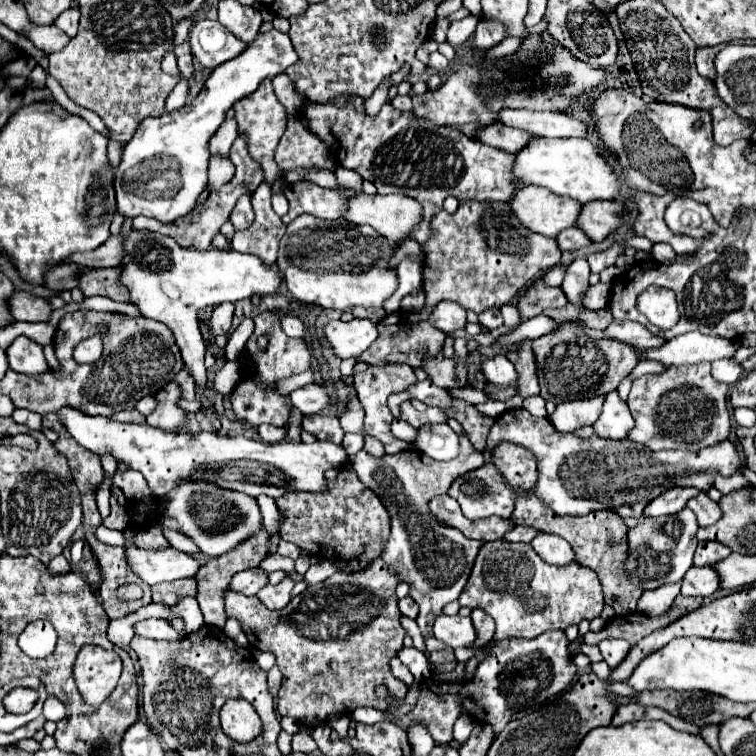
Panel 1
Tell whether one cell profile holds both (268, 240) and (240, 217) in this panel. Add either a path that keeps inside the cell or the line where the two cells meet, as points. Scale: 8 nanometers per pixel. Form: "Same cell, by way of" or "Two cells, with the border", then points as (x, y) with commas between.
Two cells, with the border (235, 231), (248, 229), (248, 227), (250, 227), (250, 225), (254, 222), (255, 213), (252, 207), (251, 194)

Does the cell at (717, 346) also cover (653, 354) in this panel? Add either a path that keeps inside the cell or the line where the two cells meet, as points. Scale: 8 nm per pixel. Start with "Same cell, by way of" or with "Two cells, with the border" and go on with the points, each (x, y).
Same cell, by way of (685, 346)

